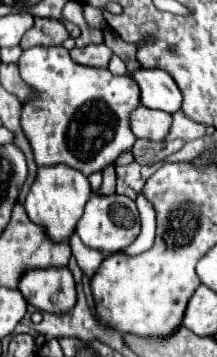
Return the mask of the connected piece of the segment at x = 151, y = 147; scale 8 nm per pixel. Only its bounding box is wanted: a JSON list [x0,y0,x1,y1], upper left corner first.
[131,139,185,165]

